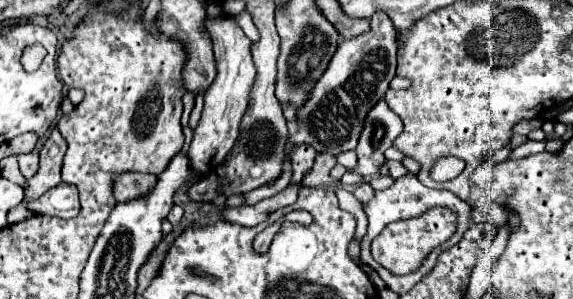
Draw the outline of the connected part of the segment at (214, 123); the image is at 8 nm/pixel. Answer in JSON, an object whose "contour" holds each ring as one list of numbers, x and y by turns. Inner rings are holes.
{"contour":[[232,18,212,20,208,24,208,30,212,36,212,50,216,58,216,78,206,90,202,118,194,130,194,140,188,150,192,168,196,168,196,172,200,172,202,176,210,174,226,158,228,150,232,150,238,138,238,124,248,106,248,94,256,76,250,54,250,40]]}

